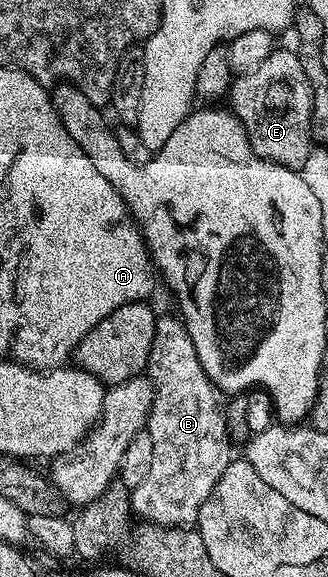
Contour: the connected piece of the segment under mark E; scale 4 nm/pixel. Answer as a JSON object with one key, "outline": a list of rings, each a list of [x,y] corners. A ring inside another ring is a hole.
{"outline":[[[282,46],[275,47],[272,54],[268,54],[268,58],[264,58],[264,62],[260,62],[260,66],[256,66],[256,70],[252,70],[252,74],[244,74],[237,77],[230,85],[228,93],[228,108],[234,113],[234,117],[241,122],[244,130],[248,134],[248,142],[252,146],[252,150],[262,160],[270,160],[274,164],[279,164],[285,168],[292,168],[300,170],[304,166],[304,162],[308,162],[308,154],[312,147],[312,139],[310,136],[310,119],[312,118],[312,90],[309,88],[307,75],[304,74],[303,67],[300,66],[300,61],[294,50],[282,48]]]}

